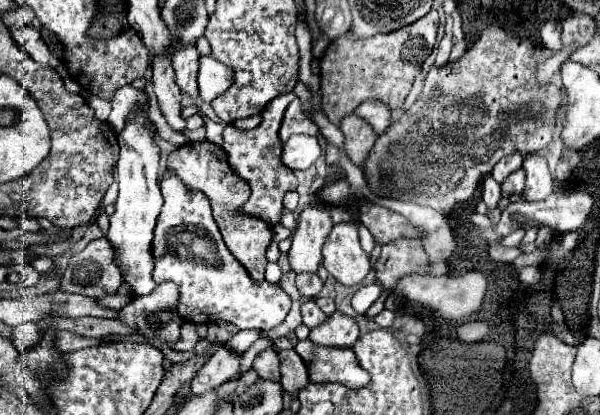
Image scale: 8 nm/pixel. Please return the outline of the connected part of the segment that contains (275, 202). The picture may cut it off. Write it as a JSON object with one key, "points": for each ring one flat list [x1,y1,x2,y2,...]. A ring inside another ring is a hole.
{"points":[[282,94,280,98,274,98,262,112,262,122,252,130,238,130,234,126,228,126,224,130,224,150,228,154,230,166,240,174,252,188,252,194,248,202,242,206,246,214,252,214,256,218,264,218,272,226,280,222,282,214,282,198,288,190,296,190,298,180,294,172,282,164,282,142,278,138,280,122,284,118,284,112,288,104,296,98,296,94]]}

